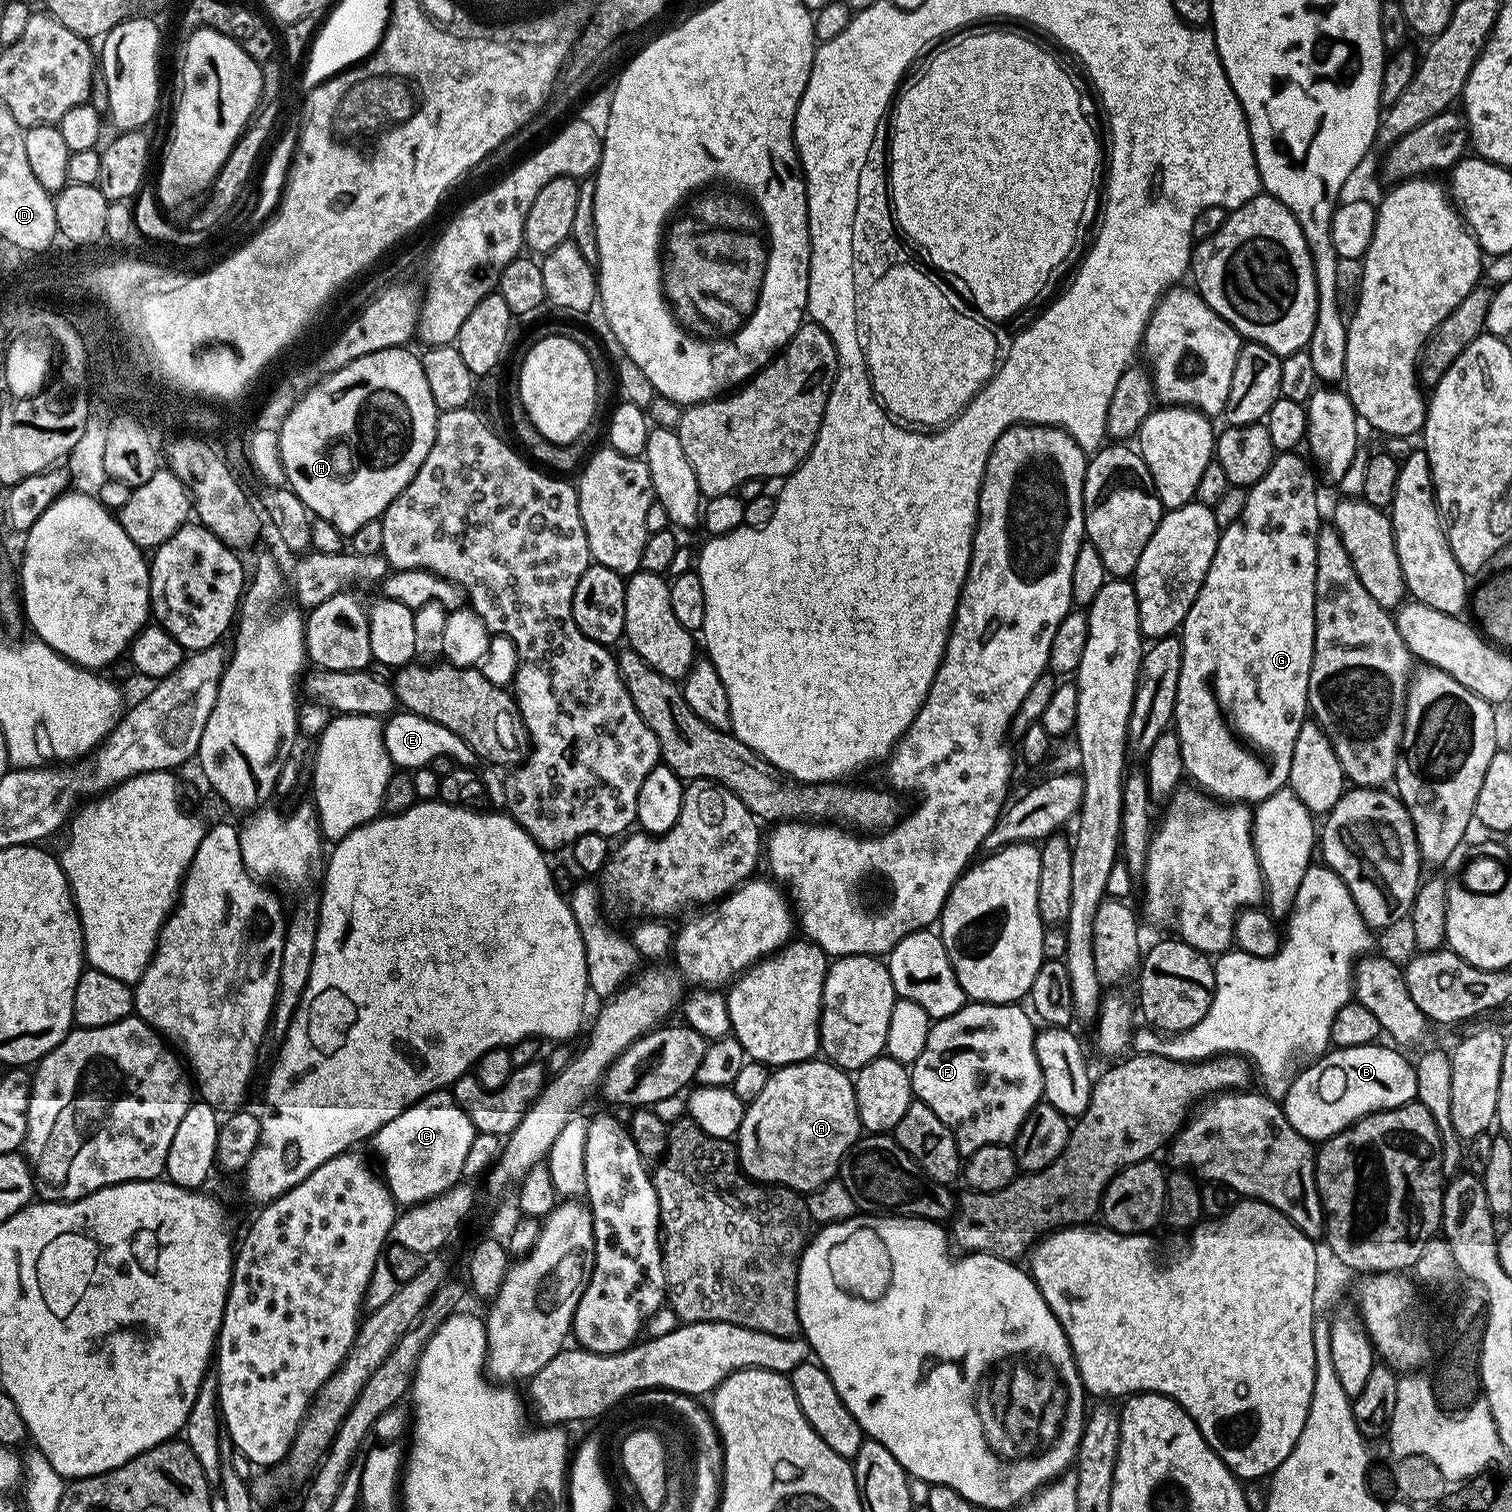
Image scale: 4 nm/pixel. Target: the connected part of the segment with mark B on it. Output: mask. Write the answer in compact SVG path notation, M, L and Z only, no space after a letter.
M1377 1042L1353 1048L1333 1047L1319 1058L1313 1059L1309 1063L1312 1064L1309 1068L1307 1065L1297 1072L1282 1101L1284 1113L1292 1129L1308 1140L1323 1142L1334 1134L1346 1130L1355 1120L1360 1120L1371 1112L1384 1112L1388 1108L1413 1103L1416 1100L1416 1069L1413 1061L1411 1059L1408 1061L1400 1053L1403 1051L1392 1046L1383 1048L1382 1045L1383 1043Z

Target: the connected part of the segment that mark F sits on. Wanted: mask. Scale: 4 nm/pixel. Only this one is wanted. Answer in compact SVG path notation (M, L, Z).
M965 1003L962 1010L944 1020L935 1021L929 1027L926 1046L910 1065L915 1099L930 1106L930 1110L934 1110L934 1114L946 1122L962 1154L970 1154L987 1144L1011 1145L1030 1110L1041 1103L1044 1079L1036 1057L1037 1029L1032 1028L1033 1017L1020 1007L1019 1003Z

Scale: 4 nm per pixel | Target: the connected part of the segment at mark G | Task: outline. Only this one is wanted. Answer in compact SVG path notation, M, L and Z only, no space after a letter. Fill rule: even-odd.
M1296 450L1280 452L1273 458L1270 470L1266 470L1266 474L1262 474L1259 482L1247 489L1246 507L1243 508L1242 514L1238 514L1238 522L1226 526L1221 531L1214 562L1210 562L1210 570L1206 570L1202 590L1198 590L1198 598L1194 598L1194 606L1190 606L1178 632L1182 642L1182 670L1178 674L1174 731L1178 734L1178 742L1182 746L1184 771L1193 785L1199 786L1203 791L1224 802L1243 802L1249 806L1255 806L1287 785L1290 758L1294 754L1294 738L1298 738L1298 730L1304 725L1308 712L1308 683L1314 658L1314 634L1316 633L1314 618L1316 539L1320 533L1322 521L1320 521L1320 504L1316 501L1318 476L1313 465L1307 459L1304 461L1300 454Z

